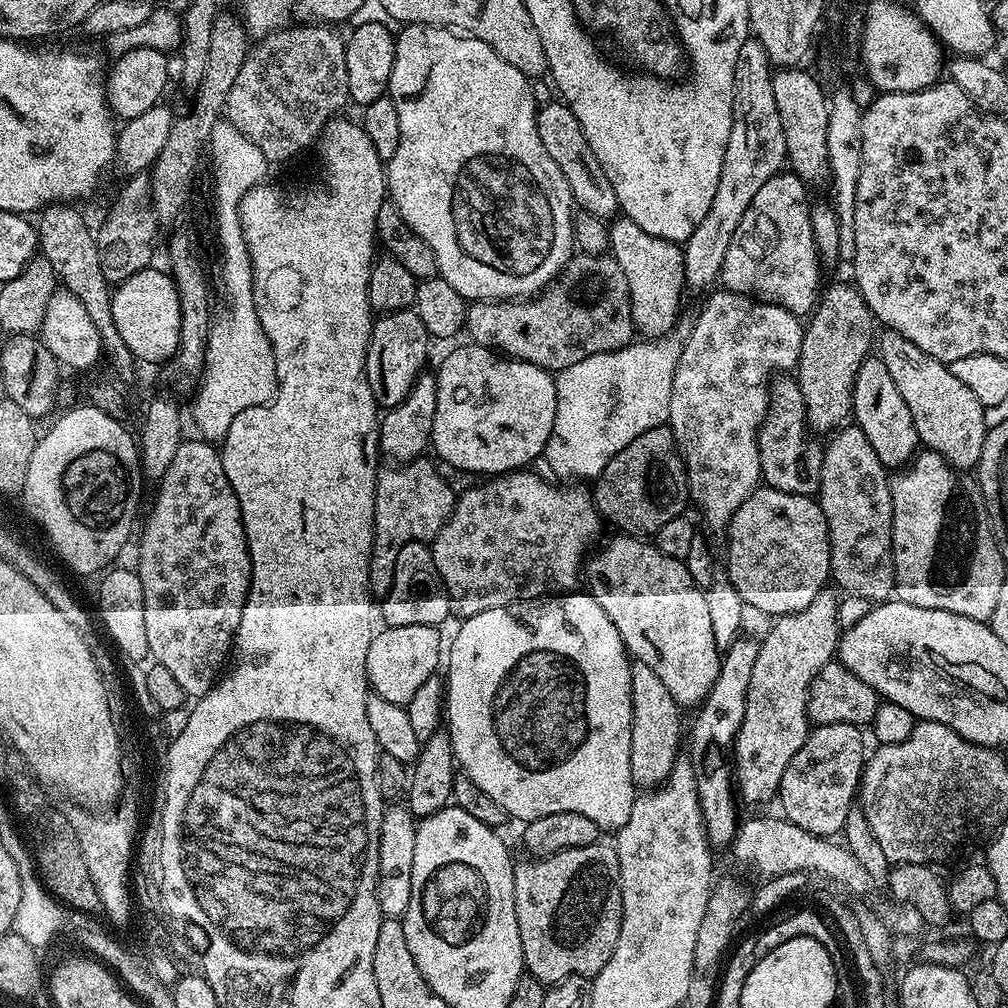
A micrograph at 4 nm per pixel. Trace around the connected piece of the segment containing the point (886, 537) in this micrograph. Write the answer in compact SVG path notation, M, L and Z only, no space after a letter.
M855 424L841 427L830 439L830 444L824 448L818 503L830 534L831 579L845 593L866 597L876 604L884 603L893 595L896 579L893 570L893 498L890 476L860 427Z

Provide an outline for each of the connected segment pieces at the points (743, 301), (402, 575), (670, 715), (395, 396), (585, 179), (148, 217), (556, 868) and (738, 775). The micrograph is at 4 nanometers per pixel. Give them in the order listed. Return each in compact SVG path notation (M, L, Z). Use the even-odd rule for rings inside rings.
M719 291L705 302L692 328L687 329L688 341L684 344L674 370L667 427L671 428L680 457L684 460L691 503L694 508L696 504L710 531L723 533L738 506L742 506L742 502L746 502L746 498L761 487L760 451L756 433L768 415L768 372L788 374L799 365L805 325L801 317L777 304L753 300L751 296L737 292Z
M411 540L409 544L402 546L402 550L398 550L392 585L379 605L378 616L389 628L431 624L440 626L443 625L443 620L450 616L448 591L440 580L438 570L434 566L431 547L427 543Z
M632 664L630 674L630 694L632 695L632 729L630 730L630 774L637 786L659 786L671 774L680 752L680 712L682 706L674 702L674 694L666 690L666 685L658 679L658 674L645 664Z
M414 310L386 312L373 323L364 373L368 375L377 405L394 408L406 394L410 394L414 382L427 365L424 363L428 360L428 343L430 337L426 326L422 326L422 318L418 318Z
M549 102L537 107L536 125L546 154L554 158L566 178L566 186L570 186L573 205L581 212L594 214L599 220L611 221L617 215L620 203L614 194L614 186L610 186L610 178L606 178L606 170L598 166L598 158L594 158L594 150L590 150L590 142L586 142L586 134L582 134L582 126L578 126L578 118L574 118L563 102Z
M132 174L120 188L116 201L108 208L108 217L95 233L98 254L102 262L102 274L109 285L115 286L121 280L138 274L153 263L152 247L156 244L156 211L152 205L152 181L147 175Z
M611 843L567 848L549 856L527 858L515 865L514 914L518 918L518 934L522 938L524 966L527 975L545 986L560 984L571 976L595 978L610 962L622 926L622 894L618 854Z
M825 590L806 606L806 610L777 616L771 621L772 629L760 640L758 658L754 662L754 671L750 673L750 686L746 690L746 714L742 726L736 732L734 745L734 784L741 801L748 804L760 804L777 795L780 791L782 774L790 766L790 758L802 750L810 731L808 719L808 691L818 678L822 666L826 666L837 655L842 629L838 622L840 600L831 590Z

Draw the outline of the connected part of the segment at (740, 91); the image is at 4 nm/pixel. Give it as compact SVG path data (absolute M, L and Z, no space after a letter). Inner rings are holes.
M747 51L738 54L738 66L736 67L736 107L734 119L730 130L730 142L726 142L726 154L722 162L722 174L718 178L718 190L714 194L714 202L710 202L710 210L706 210L706 218L702 218L700 225L690 234L690 238L683 241L684 249L684 283L689 289L704 288L707 284L716 284L726 250L730 250L730 238L734 238L734 230L738 230L738 222L742 222L742 214L754 202L754 194L770 182L777 172L785 167L788 155L786 154L786 138L782 130L782 118L778 118L778 106L774 102L774 90L772 89L772 72L769 65L748 64Z

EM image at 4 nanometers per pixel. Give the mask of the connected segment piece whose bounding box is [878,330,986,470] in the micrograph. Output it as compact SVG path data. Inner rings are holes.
M884 330L879 333L878 358L886 362L886 370L890 370L898 394L906 398L906 407L910 410L910 418L914 418L914 430L921 445L929 452L942 454L942 458L956 468L975 469L980 462L986 427L985 407L974 398L973 392L954 378L949 365L932 359L930 354L918 350L910 338L902 338L897 332Z

